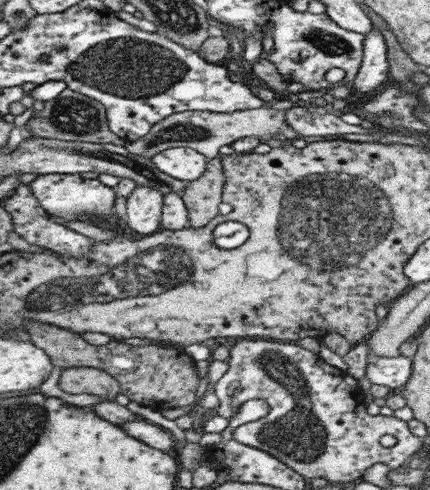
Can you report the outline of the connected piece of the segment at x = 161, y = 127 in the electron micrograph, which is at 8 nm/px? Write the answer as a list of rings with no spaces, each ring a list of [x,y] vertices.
[[[266,106],[231,112],[227,114],[217,114],[211,112],[180,112],[173,116],[165,117],[159,121],[145,137],[137,141],[127,141],[122,143],[122,147],[134,155],[151,159],[153,155],[170,149],[171,147],[187,147],[197,151],[207,160],[218,157],[219,148],[222,145],[230,145],[233,141],[243,137],[253,137],[259,140],[281,136],[283,140],[290,143],[299,144],[305,140],[297,131],[294,131],[287,123],[284,114],[288,109],[270,109]]]

